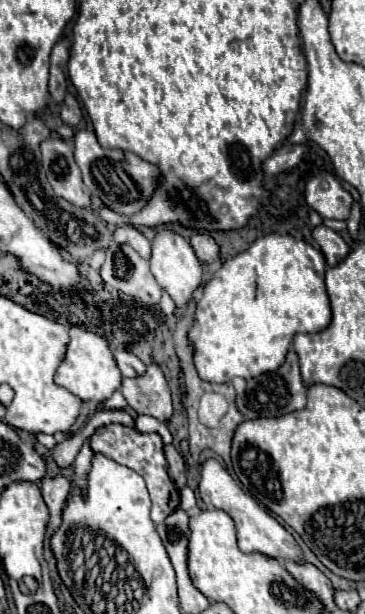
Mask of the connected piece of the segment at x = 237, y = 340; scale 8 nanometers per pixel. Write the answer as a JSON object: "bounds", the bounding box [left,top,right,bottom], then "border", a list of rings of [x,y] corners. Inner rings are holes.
{"bounds":[188,233,330,383],"border":[[[270,233],[270,235],[264,235],[260,239],[256,239],[246,251],[234,255],[232,259],[224,261],[224,265],[214,273],[214,277],[204,285],[204,293],[202,293],[202,299],[198,301],[196,305],[196,313],[194,313],[194,321],[192,321],[192,327],[188,331],[188,343],[192,347],[192,359],[194,359],[194,367],[198,371],[198,375],[204,379],[204,381],[210,381],[210,383],[228,383],[236,377],[242,377],[242,379],[254,379],[262,373],[268,373],[268,371],[274,371],[282,365],[284,357],[286,357],[286,351],[292,343],[292,337],[296,333],[316,333],[320,329],[324,329],[328,323],[330,323],[330,301],[328,301],[328,293],[326,293],[326,287],[324,287],[324,271],[326,271],[326,261],[324,261],[324,255],[314,249],[312,245],[304,243],[304,241],[296,241],[294,237],[290,235],[278,235],[278,233]],[[256,271],[268,271],[268,281],[264,283],[264,277],[258,277]]]}

